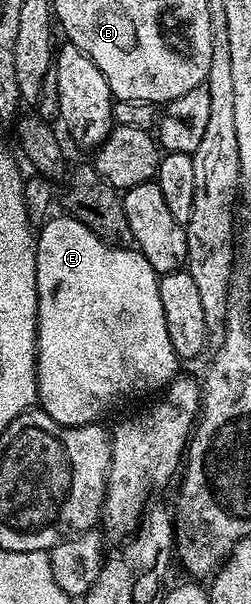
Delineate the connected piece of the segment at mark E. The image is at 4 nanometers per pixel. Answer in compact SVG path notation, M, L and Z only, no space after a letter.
M49 218L39 228L36 236L36 288L38 289L38 309L36 310L36 393L39 406L58 425L63 427L86 427L101 422L100 418L115 405L119 399L128 399L139 391L156 391L167 388L178 374L178 360L174 353L174 345L170 345L170 333L166 333L166 317L162 313L162 305L158 297L160 284L156 271L146 261L142 252L128 245L103 243L97 235L77 219Z

